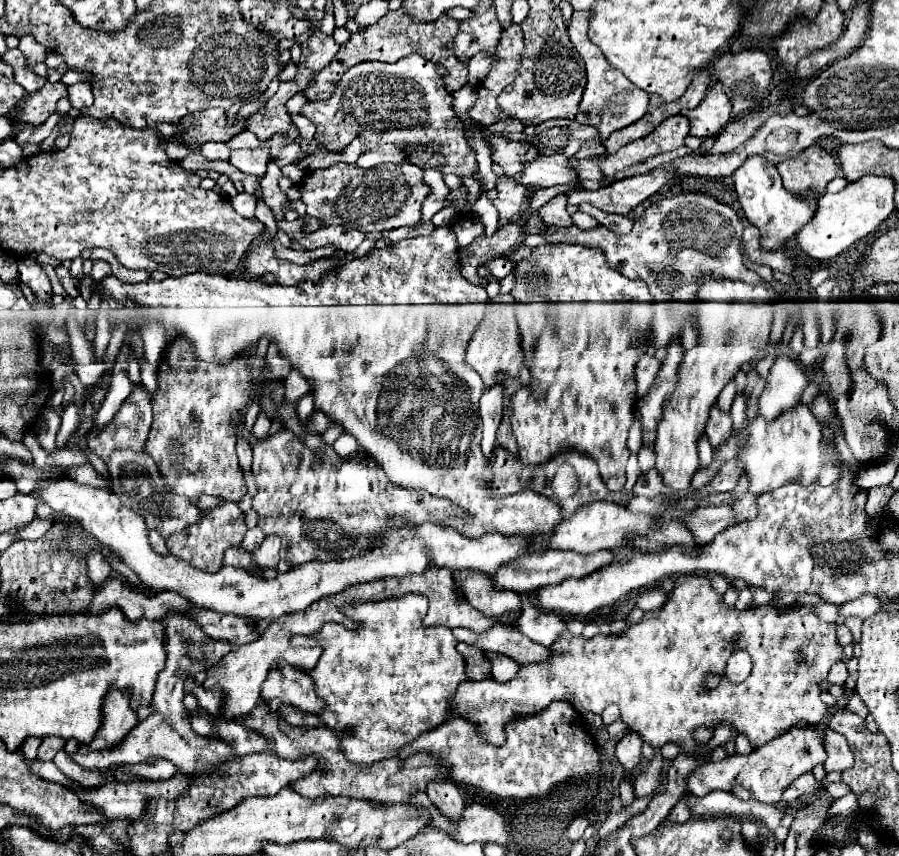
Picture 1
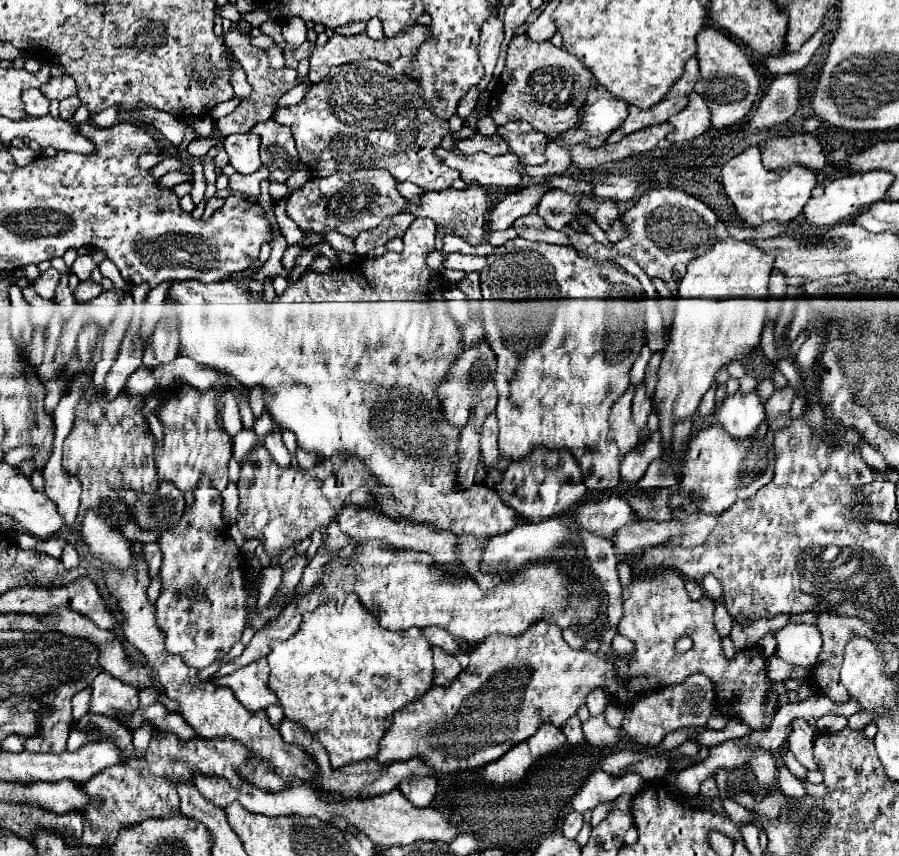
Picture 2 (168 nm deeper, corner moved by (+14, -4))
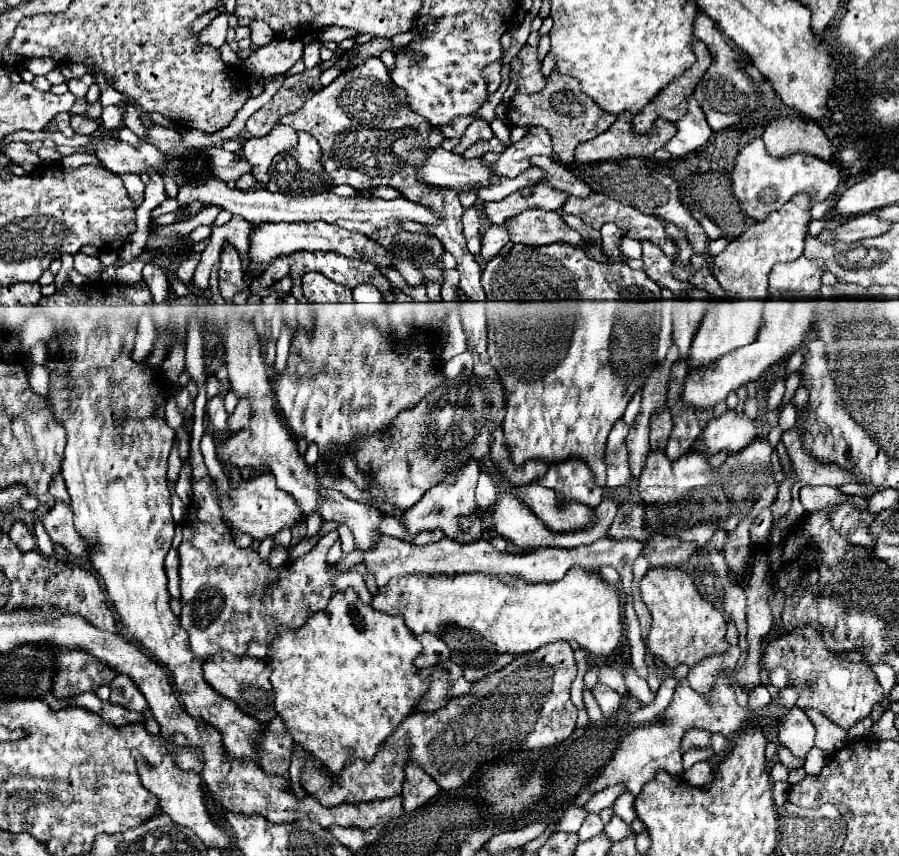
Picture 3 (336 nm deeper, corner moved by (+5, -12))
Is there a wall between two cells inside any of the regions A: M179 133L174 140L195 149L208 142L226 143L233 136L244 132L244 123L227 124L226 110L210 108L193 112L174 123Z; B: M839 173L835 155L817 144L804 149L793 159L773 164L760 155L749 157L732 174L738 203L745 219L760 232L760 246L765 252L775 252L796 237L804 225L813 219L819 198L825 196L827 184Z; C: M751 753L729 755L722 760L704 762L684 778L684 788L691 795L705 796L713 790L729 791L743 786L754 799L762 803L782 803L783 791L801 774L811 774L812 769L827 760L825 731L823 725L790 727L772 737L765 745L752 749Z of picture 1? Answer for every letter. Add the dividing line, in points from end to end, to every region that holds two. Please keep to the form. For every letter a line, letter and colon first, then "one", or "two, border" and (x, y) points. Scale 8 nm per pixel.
A: one
B: two, border (776, 164), (776, 171), (787, 190), (796, 195), (810, 196), (816, 203)
C: one

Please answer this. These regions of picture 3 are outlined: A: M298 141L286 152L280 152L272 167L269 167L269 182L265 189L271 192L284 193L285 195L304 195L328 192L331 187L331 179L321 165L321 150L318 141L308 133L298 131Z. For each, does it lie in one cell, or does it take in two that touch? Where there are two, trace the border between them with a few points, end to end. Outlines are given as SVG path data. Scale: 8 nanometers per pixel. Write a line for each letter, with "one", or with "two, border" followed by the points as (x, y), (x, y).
A: one

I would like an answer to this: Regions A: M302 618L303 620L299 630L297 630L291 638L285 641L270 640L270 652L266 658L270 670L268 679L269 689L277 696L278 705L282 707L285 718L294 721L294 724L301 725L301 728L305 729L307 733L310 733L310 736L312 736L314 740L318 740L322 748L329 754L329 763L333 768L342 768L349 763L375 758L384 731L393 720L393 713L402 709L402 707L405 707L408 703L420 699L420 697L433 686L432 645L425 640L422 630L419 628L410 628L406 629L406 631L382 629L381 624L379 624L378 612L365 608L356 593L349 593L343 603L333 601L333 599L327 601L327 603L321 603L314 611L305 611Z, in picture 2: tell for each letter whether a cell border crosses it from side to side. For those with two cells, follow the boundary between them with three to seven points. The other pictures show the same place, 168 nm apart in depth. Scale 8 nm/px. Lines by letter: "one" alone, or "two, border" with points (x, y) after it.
A: one

